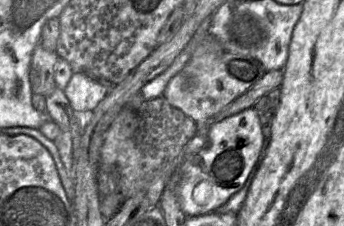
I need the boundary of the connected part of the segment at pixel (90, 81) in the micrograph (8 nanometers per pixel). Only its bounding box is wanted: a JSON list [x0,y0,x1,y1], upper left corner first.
[64,72,113,115]

